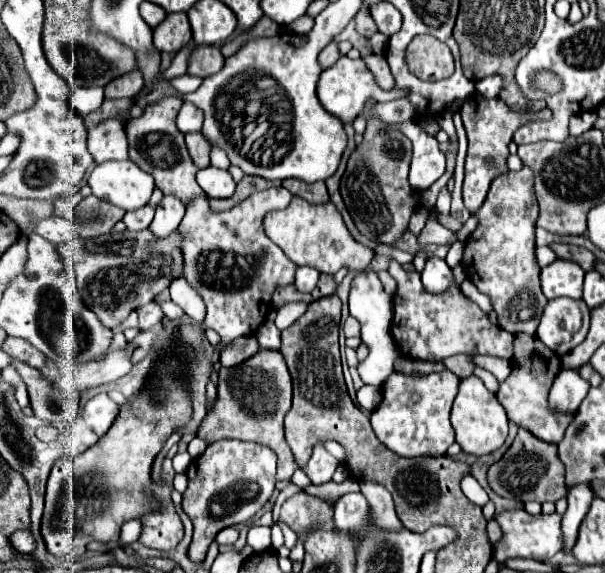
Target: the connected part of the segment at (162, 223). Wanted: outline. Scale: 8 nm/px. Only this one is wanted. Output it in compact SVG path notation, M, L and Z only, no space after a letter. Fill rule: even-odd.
M164 195L164 199L160 201L160 205L156 207L156 215L154 215L154 221L152 221L150 229L158 237L170 235L174 229L178 229L180 221L184 217L184 211L186 211L186 205L178 197Z

